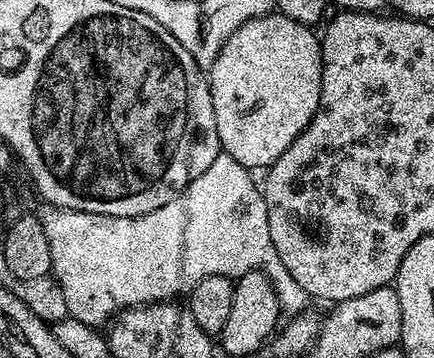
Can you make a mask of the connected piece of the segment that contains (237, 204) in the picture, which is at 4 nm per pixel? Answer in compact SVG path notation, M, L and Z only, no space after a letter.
M222 152L216 157L214 164L210 164L210 168L206 168L206 172L202 172L196 177L185 190L181 190L175 196L165 200L162 208L154 208L154 212L146 212L142 216L119 218L118 216L106 216L105 214L82 212L81 210L67 210L61 206L41 205L42 208L38 210L38 217L42 228L46 232L46 240L50 244L50 260L52 261L51 277L55 278L56 283L62 288L62 296L66 296L68 317L81 321L86 325L100 328L103 327L103 322L105 324L111 323L122 308L146 306L154 302L176 300L179 294L181 296L191 294L192 290L198 284L198 280L206 280L206 276L226 276L235 280L241 278L243 274L251 270L261 270L268 277L270 284L274 288L274 292L278 296L281 315L295 316L309 309L310 299L307 292L294 281L294 276L290 276L290 272L286 272L286 264L282 264L282 260L278 260L278 251L274 249L274 240L270 240L270 228L268 227L264 196L257 179L255 182L252 178L255 178L253 171L242 164L238 164L238 160L234 160L234 156Z

